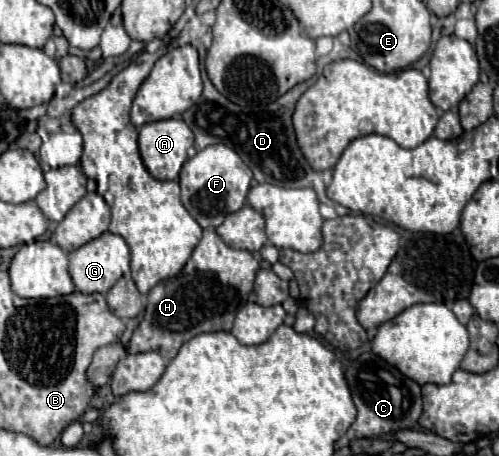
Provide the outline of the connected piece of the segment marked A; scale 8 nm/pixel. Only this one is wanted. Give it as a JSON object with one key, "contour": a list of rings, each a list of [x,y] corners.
{"contour":[[[181,118],[149,122],[139,130],[141,160],[157,180],[177,180],[191,146],[193,132]]]}

